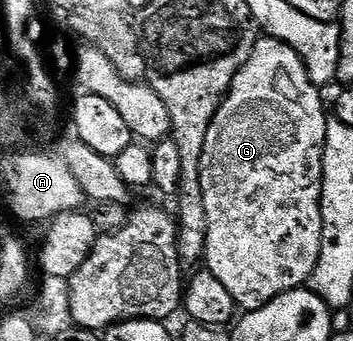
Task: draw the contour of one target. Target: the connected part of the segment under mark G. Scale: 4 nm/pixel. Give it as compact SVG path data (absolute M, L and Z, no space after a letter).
M260 36L256 40L253 51L249 55L249 59L245 63L245 67L241 67L241 71L237 71L237 75L233 79L233 83L229 87L229 91L223 97L223 102L219 104L217 115L213 115L213 123L209 123L209 135L205 135L205 147L201 151L201 159L199 160L199 182L201 183L201 199L205 203L205 219L207 220L207 252L205 254L206 272L212 273L217 277L219 282L225 287L225 291L229 291L229 295L233 295L236 306L240 310L250 311L265 307L273 299L277 299L277 295L289 292L290 289L297 289L306 286L310 282L313 271L317 267L317 259L321 255L321 235L323 234L323 220L321 219L321 195L323 194L323 148L325 147L325 135L327 134L328 114L323 114L323 97L320 86L312 83L307 69L303 65L302 59L293 47L287 46L285 43L278 41L277 38Z

